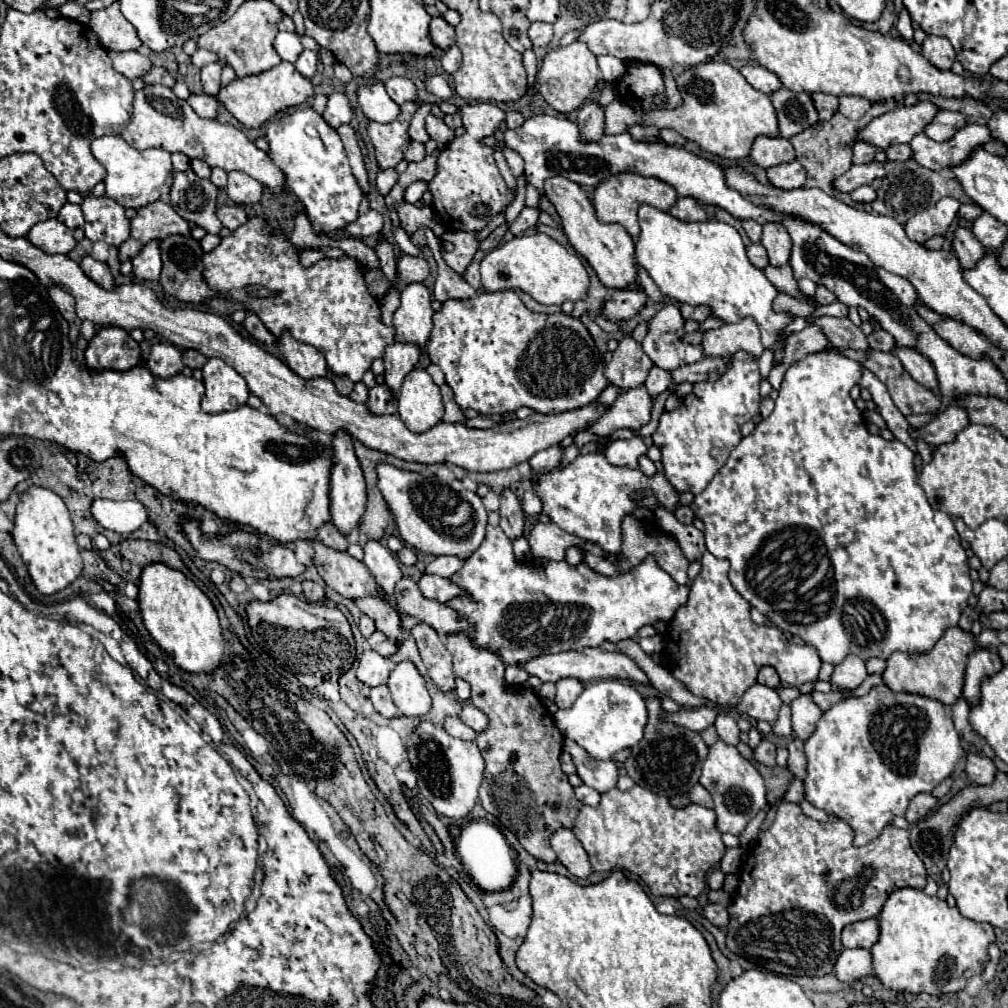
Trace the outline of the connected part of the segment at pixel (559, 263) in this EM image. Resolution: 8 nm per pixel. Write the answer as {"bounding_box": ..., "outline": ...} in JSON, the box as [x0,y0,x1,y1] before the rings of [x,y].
{"bounding_box":[482,233,590,305],"outline":[[[546,233],[522,235],[506,241],[504,245],[490,251],[482,263],[482,285],[486,291],[504,291],[504,289],[522,289],[532,295],[538,303],[544,305],[562,305],[564,301],[582,301],[588,297],[590,277],[576,253],[570,253],[558,241]]]}

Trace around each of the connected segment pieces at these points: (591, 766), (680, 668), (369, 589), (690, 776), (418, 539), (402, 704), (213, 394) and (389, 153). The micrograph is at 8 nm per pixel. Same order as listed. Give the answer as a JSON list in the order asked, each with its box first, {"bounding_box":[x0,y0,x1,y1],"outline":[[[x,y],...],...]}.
[{"bounding_box":[564,739,618,793],"outline":[[[570,739],[564,741],[564,751],[568,751],[572,755],[576,773],[586,785],[594,787],[600,793],[606,793],[612,787],[616,787],[618,769],[612,761],[594,761],[594,757],[590,757],[582,747],[574,745],[574,741],[570,741]]]},{"bounding_box":[664,551,822,703],"outline":[[[708,551],[702,555],[702,571],[692,583],[688,603],[676,611],[674,619],[668,625],[664,653],[666,653],[666,665],[670,667],[670,673],[678,681],[682,681],[686,689],[690,689],[690,693],[708,699],[712,703],[738,703],[742,693],[754,683],[758,669],[762,665],[776,667],[780,679],[794,687],[816,681],[822,665],[818,651],[812,645],[790,643],[790,639],[778,627],[756,625],[750,619],[750,603],[732,587],[728,579],[728,561],[716,559]]]},{"bounding_box":[308,539,384,599],"outline":[[[316,539],[308,541],[308,545],[314,549],[312,563],[330,589],[338,591],[348,599],[384,595],[382,591],[378,591],[374,577],[366,569],[366,565],[362,565],[362,561],[356,561],[346,551],[326,549],[326,545],[322,545]]]},{"bounding_box":[624,697,708,797],"outline":[[[658,697],[646,699],[646,705],[648,705],[648,723],[644,729],[644,737],[638,745],[630,749],[632,753],[626,759],[624,767],[636,785],[650,789],[652,793],[664,797],[686,795],[698,783],[700,765],[708,755],[708,747],[702,741],[700,733],[682,729],[682,725],[674,725],[672,721],[666,721],[664,717],[666,711]]]},{"bounding_box":[376,463,488,557],"outline":[[[388,463],[376,465],[378,489],[392,511],[400,537],[424,555],[456,555],[470,557],[486,535],[488,513],[482,499],[474,491],[462,489],[460,481],[452,481],[450,487],[442,485],[436,477],[424,477],[420,473],[404,471]]]},{"bounding_box":[388,661,432,717],"outline":[[[402,661],[394,667],[388,679],[388,687],[402,715],[422,717],[430,711],[432,699],[426,681],[412,661]]]},{"bounding_box":[202,359,250,413],"outline":[[[208,359],[202,367],[202,381],[206,387],[202,411],[220,413],[232,411],[246,403],[250,391],[246,381],[222,359]]]},{"bounding_box":[368,101,418,169],"outline":[[[408,101],[400,107],[400,115],[392,123],[368,123],[368,139],[374,145],[374,157],[380,169],[396,169],[396,165],[404,159],[404,153],[410,143],[408,125],[416,109],[418,103]]]}]

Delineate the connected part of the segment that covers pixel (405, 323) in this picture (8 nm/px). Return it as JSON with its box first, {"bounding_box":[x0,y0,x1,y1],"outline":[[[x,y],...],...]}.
{"bounding_box":[394,283,432,345],"outline":[[[410,283],[400,291],[400,307],[394,313],[396,341],[424,345],[432,331],[432,295],[426,285]]]}

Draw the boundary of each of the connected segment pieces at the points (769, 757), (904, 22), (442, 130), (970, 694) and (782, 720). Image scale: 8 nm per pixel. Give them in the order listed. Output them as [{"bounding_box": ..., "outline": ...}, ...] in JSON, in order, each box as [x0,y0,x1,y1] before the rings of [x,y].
[{"bounding_box":[754,737,776,767],"outline":[[[766,737],[760,741],[760,745],[754,749],[754,759],[762,765],[774,767],[776,765],[776,747],[772,741],[768,741]]]},{"bounding_box":[896,9,912,43],"outline":[[[902,9],[902,11],[900,11],[896,29],[900,31],[900,35],[902,35],[902,39],[904,39],[904,41],[908,41],[908,43],[912,41],[912,19],[910,19],[910,13],[908,13],[906,9]]]},{"bounding_box":[426,115,454,145],"outline":[[[434,115],[426,117],[426,131],[428,131],[430,139],[434,139],[434,141],[438,141],[442,145],[446,145],[446,143],[450,143],[454,139],[454,131],[448,129],[446,123],[442,119],[434,117]]]},{"bounding_box":[964,647,1002,705],"outline":[[[978,647],[970,657],[968,657],[968,665],[966,665],[966,679],[964,679],[964,697],[968,699],[970,705],[974,705],[974,701],[978,701],[978,685],[984,677],[996,673],[998,669],[1002,669],[1002,659],[998,657],[996,651],[992,649],[984,649]]]},{"bounding_box":[772,705,792,737],"outline":[[[782,705],[780,715],[778,715],[778,721],[774,723],[774,729],[772,731],[776,735],[784,735],[784,737],[790,737],[792,735],[792,727],[790,727],[790,707],[788,705]]]}]

